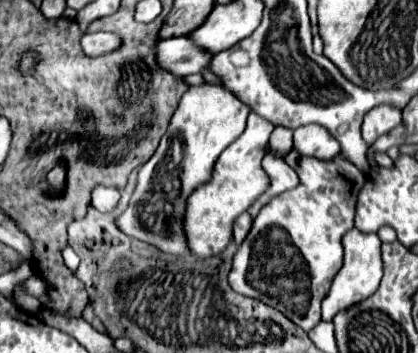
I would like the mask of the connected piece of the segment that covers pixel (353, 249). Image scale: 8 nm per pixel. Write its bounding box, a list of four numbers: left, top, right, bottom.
[322,228,382,322]

